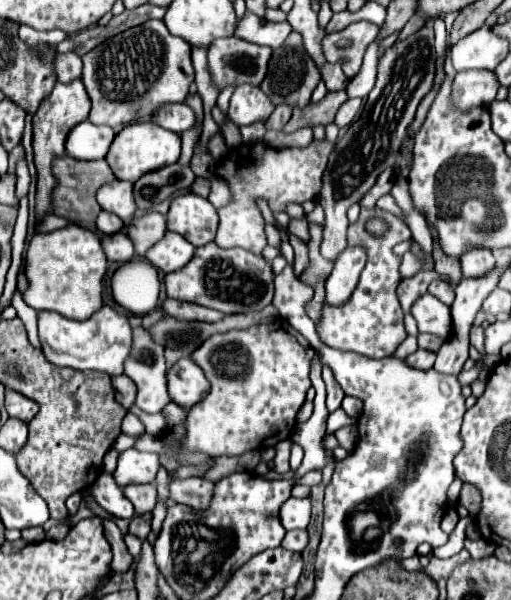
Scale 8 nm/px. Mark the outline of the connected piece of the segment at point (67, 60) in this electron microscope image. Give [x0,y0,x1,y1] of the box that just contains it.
[56,52,82,84]

